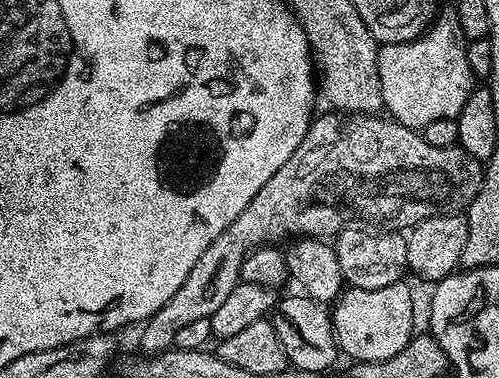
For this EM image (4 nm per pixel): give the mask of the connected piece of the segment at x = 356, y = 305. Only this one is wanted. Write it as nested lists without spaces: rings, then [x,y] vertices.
[[[400,280],[389,284],[389,288],[357,288],[344,289],[335,299],[329,313],[335,343],[344,355],[348,354],[355,362],[380,362],[389,360],[389,356],[397,356],[405,344],[416,333],[415,302],[411,299],[411,290],[406,281]]]

